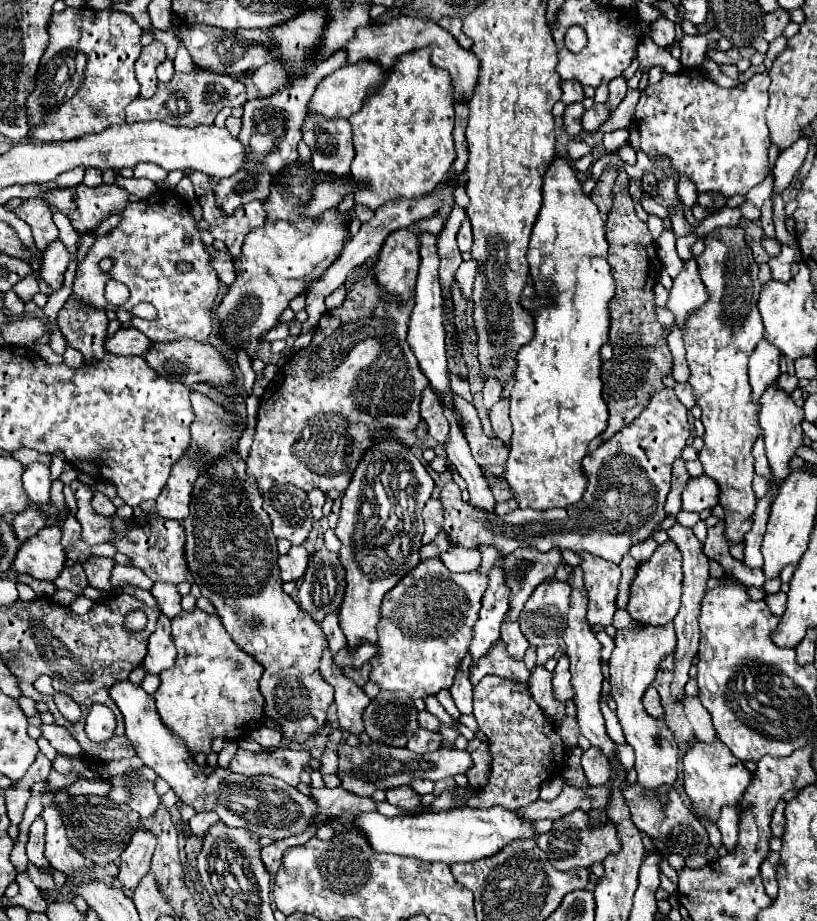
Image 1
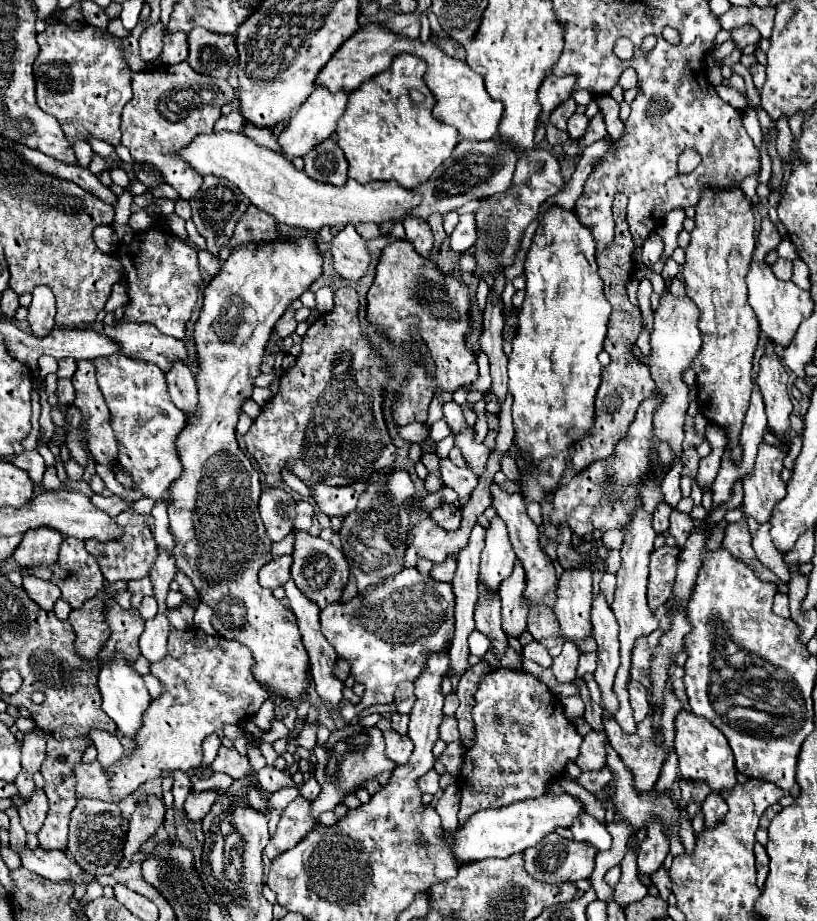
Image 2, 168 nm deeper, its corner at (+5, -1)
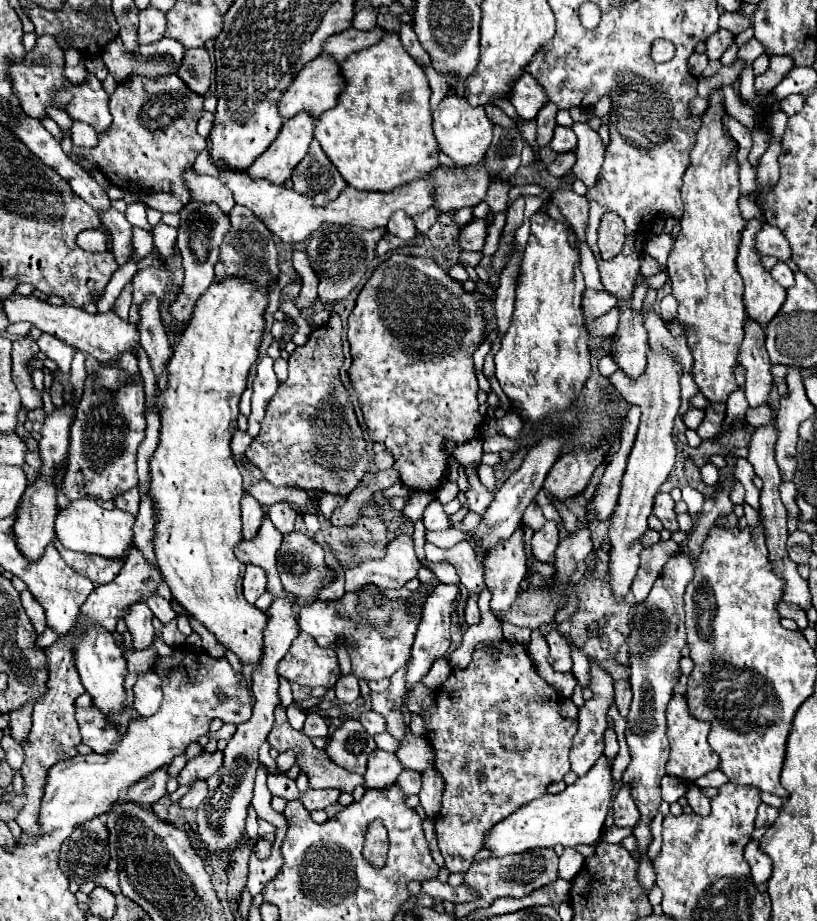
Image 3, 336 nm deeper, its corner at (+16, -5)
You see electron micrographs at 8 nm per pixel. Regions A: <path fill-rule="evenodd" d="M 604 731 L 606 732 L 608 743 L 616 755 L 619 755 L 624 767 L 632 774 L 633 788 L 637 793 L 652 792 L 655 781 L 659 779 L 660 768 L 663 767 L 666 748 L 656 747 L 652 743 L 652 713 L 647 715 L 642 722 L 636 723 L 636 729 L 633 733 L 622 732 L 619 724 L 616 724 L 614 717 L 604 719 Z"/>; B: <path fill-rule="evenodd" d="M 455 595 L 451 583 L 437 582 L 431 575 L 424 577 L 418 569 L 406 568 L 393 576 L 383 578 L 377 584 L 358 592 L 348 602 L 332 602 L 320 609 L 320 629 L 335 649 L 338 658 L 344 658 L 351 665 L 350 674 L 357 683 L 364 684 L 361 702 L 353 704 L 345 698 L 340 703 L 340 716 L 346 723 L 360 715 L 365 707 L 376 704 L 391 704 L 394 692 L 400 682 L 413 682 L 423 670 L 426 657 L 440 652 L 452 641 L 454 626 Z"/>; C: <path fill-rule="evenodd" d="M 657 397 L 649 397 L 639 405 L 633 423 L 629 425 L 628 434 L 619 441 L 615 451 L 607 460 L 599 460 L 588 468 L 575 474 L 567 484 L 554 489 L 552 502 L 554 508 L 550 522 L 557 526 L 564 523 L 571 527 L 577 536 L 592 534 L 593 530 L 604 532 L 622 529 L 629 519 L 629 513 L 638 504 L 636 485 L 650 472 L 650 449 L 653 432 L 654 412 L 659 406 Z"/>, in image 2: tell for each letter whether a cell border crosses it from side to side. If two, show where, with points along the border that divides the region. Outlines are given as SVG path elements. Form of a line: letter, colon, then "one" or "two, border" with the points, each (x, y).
A: one
B: one
C: one

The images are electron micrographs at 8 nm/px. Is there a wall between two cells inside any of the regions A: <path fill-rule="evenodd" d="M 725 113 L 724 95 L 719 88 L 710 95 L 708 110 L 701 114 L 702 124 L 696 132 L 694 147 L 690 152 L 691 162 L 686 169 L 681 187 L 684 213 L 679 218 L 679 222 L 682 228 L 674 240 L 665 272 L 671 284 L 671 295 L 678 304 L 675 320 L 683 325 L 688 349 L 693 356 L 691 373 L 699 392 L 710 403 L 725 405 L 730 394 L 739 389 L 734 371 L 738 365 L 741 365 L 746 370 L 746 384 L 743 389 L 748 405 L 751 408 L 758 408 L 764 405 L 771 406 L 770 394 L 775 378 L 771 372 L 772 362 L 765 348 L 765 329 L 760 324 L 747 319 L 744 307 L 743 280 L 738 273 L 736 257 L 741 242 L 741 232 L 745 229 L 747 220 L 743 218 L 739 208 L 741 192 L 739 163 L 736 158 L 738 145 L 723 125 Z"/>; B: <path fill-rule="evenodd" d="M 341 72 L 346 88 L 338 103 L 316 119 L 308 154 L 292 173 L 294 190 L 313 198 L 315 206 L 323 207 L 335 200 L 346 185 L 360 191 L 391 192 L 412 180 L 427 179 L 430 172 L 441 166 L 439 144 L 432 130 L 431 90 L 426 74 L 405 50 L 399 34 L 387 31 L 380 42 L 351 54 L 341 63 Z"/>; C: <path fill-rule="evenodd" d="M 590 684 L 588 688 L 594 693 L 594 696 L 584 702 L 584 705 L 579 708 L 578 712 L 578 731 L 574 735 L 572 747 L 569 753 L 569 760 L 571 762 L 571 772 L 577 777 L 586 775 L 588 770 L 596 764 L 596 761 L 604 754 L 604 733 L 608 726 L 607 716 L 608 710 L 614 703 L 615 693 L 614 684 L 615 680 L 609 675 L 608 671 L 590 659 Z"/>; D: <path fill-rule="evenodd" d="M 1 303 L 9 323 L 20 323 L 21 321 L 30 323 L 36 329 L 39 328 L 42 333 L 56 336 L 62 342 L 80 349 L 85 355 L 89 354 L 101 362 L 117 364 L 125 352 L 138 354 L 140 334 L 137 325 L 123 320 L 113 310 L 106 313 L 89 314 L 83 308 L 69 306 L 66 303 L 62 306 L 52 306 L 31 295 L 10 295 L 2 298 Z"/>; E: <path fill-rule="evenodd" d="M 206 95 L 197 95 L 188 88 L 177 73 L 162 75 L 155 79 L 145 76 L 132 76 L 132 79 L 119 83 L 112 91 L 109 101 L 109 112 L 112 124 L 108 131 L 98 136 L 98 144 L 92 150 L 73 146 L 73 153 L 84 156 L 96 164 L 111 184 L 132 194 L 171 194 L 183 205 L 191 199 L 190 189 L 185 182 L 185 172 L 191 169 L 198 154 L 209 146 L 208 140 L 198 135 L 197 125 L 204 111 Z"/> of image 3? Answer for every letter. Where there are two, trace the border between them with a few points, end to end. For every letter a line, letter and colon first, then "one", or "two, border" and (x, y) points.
A: two, border (746, 318), (743, 324), (744, 334), (739, 345), (739, 364)
B: two, border (315, 138), (329, 161), (347, 184)
C: one
D: one
E: one

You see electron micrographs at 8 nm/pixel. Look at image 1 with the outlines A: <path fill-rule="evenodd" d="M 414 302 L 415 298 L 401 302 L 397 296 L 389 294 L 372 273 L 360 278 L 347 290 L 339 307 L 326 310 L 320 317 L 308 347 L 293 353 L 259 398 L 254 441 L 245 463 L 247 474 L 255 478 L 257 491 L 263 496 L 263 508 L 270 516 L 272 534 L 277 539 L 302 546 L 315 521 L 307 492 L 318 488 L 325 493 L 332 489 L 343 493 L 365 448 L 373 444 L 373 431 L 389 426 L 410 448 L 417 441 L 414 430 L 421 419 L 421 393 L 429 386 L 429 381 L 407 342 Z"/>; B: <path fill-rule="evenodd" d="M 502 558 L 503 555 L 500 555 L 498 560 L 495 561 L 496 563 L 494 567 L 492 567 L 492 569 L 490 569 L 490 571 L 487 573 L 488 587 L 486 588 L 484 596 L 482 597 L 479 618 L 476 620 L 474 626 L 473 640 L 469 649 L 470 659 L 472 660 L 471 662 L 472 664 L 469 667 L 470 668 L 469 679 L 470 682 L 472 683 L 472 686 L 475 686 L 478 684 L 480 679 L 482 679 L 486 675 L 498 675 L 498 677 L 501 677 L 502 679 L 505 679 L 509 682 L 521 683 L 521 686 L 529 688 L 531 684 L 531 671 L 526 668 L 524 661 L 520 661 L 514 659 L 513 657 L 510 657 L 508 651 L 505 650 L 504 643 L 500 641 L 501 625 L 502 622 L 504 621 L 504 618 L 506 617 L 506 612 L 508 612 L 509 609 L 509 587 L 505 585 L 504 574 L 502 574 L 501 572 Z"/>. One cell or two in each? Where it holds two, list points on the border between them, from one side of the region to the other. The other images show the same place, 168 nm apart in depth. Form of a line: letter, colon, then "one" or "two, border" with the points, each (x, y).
A: two, border (306, 492), (296, 484), (275, 483), (261, 494)
B: two, border (499, 640), (476, 665), (471, 666)

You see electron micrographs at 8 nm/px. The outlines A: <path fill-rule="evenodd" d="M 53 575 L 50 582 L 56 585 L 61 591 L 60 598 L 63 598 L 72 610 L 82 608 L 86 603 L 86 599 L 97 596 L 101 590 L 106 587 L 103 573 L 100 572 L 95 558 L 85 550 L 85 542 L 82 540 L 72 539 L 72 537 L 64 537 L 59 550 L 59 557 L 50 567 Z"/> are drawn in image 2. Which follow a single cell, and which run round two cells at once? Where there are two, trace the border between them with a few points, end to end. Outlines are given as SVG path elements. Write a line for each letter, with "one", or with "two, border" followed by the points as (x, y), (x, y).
A: one

